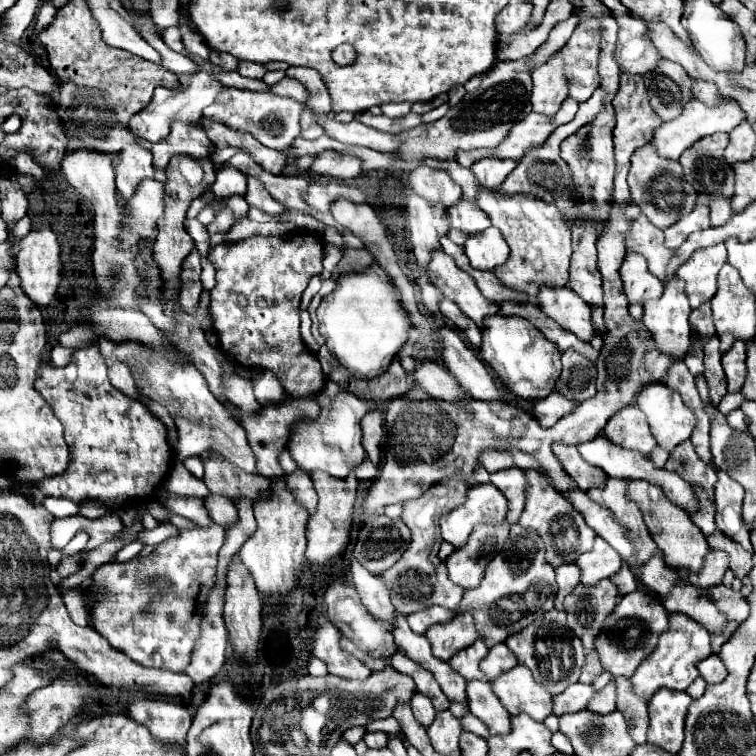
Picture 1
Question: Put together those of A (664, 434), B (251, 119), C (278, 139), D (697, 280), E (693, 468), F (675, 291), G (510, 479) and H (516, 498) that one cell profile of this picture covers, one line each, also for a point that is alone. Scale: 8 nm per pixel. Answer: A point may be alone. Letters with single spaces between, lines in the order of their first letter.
A
B C
D
E
F
G H

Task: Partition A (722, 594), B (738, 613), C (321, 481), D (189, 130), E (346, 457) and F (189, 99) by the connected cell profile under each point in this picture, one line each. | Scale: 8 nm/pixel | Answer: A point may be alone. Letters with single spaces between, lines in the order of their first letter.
A B
C
D
E
F

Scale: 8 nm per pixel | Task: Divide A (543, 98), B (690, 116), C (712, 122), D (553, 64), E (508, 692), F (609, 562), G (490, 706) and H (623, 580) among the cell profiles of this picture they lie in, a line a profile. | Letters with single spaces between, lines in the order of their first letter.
A D
B C
E
F
G
H

